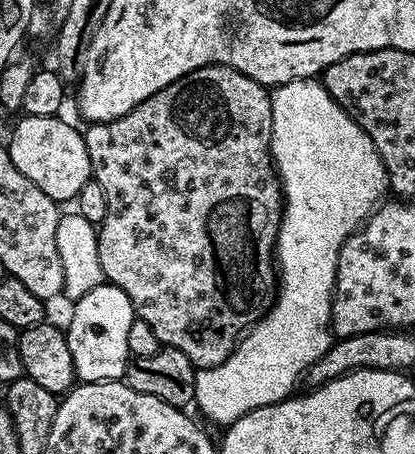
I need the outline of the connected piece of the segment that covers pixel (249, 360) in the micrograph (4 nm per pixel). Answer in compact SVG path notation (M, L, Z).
M318 79L294 80L288 84L278 85L271 92L271 109L273 110L271 158L275 161L275 170L279 174L280 184L283 185L283 221L279 224L279 237L275 239L278 276L277 295L274 304L271 305L271 309L260 320L251 325L246 335L235 345L235 348L229 354L229 358L225 358L225 362L221 362L217 366L200 368L195 373L194 407L199 407L213 423L220 424L220 426L231 424L237 418L241 418L261 406L269 406L270 404L286 400L288 396L296 391L295 383L298 380L302 381L304 379L307 369L313 366L313 362L317 362L323 354L331 349L333 343L331 297L335 295L335 275L337 274L337 266L339 265L341 246L345 246L347 239L363 227L367 217L375 211L377 205L380 203L381 197L379 195L383 191L386 193L389 188L387 183L387 167L381 162L381 158L377 154L375 144L369 138L369 134L365 134L365 130L361 130L361 126L357 126L355 119L332 98L329 90L325 90L325 86Z

